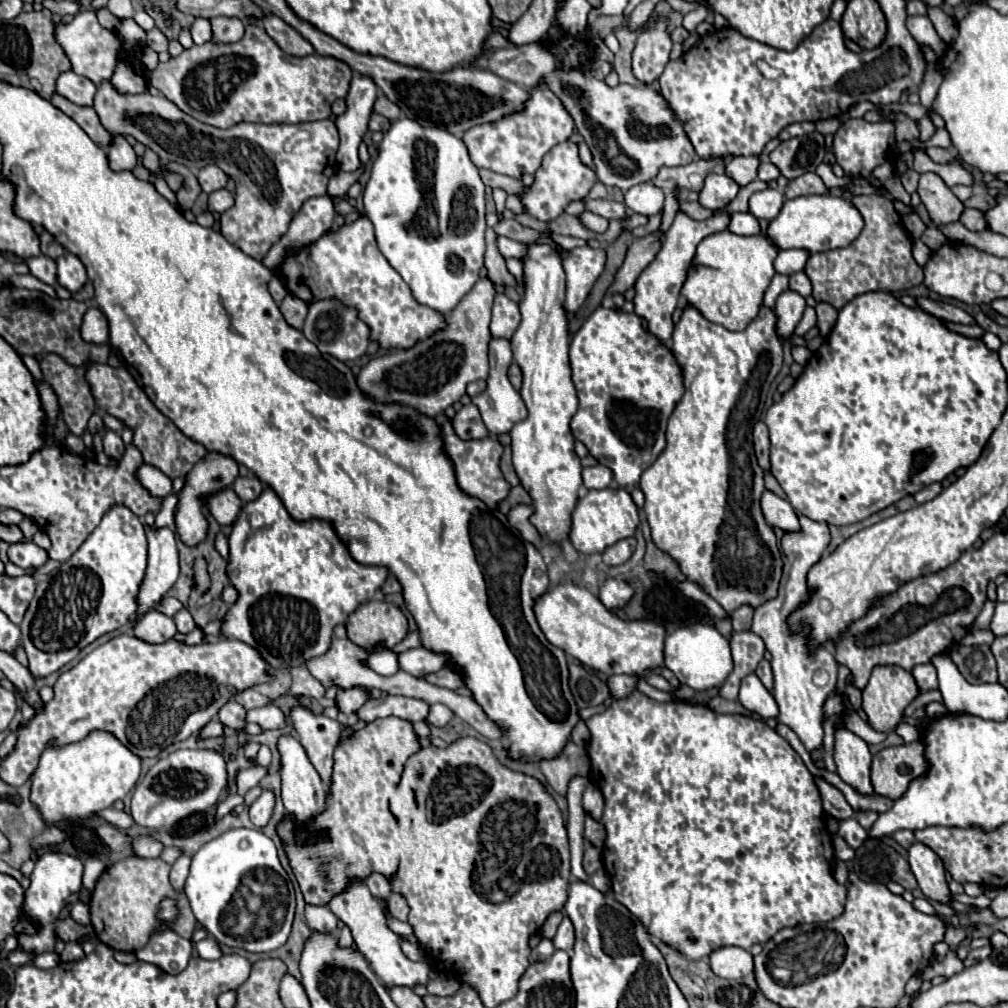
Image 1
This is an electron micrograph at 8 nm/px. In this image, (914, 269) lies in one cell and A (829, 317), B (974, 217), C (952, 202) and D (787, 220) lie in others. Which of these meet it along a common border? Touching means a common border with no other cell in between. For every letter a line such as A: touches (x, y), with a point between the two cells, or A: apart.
A: touches (829, 304)
B: apart
C: apart
D: touches (851, 241)

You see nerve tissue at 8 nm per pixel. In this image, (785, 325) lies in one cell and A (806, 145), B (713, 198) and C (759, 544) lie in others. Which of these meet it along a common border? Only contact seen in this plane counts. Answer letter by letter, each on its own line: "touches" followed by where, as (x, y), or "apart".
A: apart
B: apart
C: touches (775, 326)

